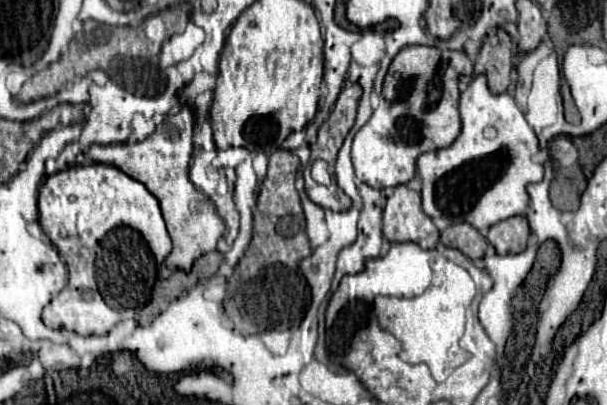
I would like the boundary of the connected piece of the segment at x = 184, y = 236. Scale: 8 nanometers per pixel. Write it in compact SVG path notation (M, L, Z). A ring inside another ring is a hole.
M180 110L176 116L168 116L162 124L158 124L154 134L150 134L142 142L134 142L132 146L94 144L86 152L86 158L90 158L92 162L116 166L118 170L126 172L130 178L142 182L158 198L168 234L174 244L170 256L166 258L166 266L180 268L186 272L190 272L198 256L216 250L216 242L224 234L224 222L216 214L216 206L188 178L188 162L192 156L192 134L194 134L192 112Z

